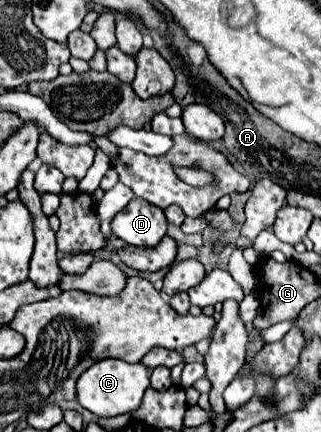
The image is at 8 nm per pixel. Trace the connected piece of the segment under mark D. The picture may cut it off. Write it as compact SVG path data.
M132 199L112 221L112 233L136 247L154 247L166 235L166 229L168 221L164 211L144 199Z

